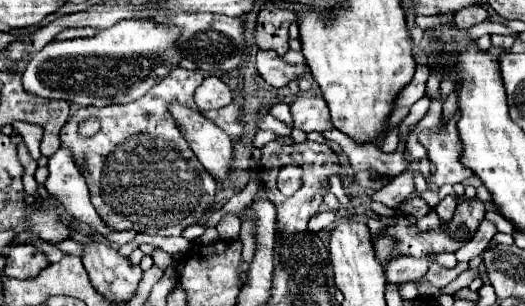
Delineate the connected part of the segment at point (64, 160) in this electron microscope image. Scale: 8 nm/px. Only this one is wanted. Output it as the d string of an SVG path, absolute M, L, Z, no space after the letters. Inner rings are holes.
M58 148L58 152L48 158L48 170L50 170L50 174L48 174L48 180L46 180L46 184L44 184L46 190L48 190L48 194L50 194L54 200L58 200L58 202L64 206L64 210L66 210L72 218L78 218L80 222L88 224L92 230L96 230L96 232L102 234L110 244L116 244L116 246L124 246L124 244L128 244L128 242L132 242L132 240L136 238L136 232L130 232L130 230L126 230L126 232L124 232L124 230L122 230L122 232L110 230L110 228L102 222L102 218L96 214L96 210L94 210L92 202L90 202L88 186L86 186L82 174L80 174L80 170L76 168L76 164L74 164L74 160L72 160L72 156L70 156L68 150Z

